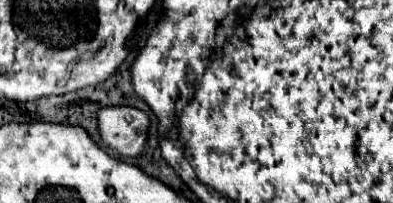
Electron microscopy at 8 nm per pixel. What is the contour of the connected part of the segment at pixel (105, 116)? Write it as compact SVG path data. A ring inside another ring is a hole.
M129 106L101 108L97 112L97 128L109 148L125 158L131 158L141 154L147 142L149 118L143 110Z

